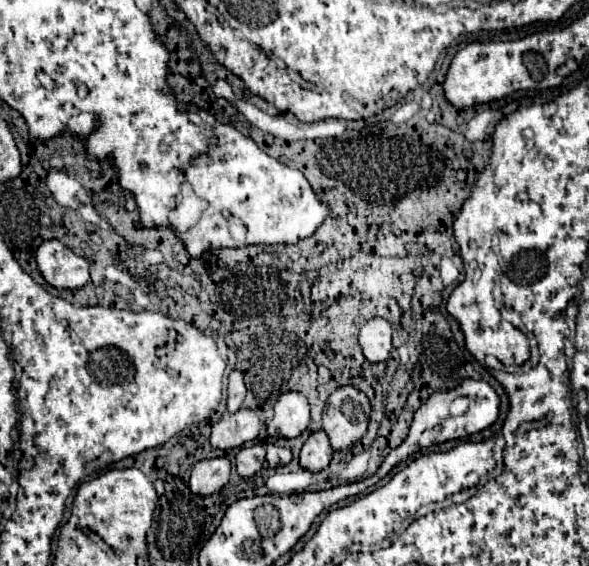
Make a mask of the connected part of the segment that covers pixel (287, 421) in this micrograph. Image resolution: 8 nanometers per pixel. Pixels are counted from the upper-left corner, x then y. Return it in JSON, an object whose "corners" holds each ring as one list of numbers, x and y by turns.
{"corners":[[299,391,283,393,277,399,273,411,275,411,273,419,267,423,267,433,269,435,291,439,291,437,301,435,307,429,309,421,311,421,309,401]]}

